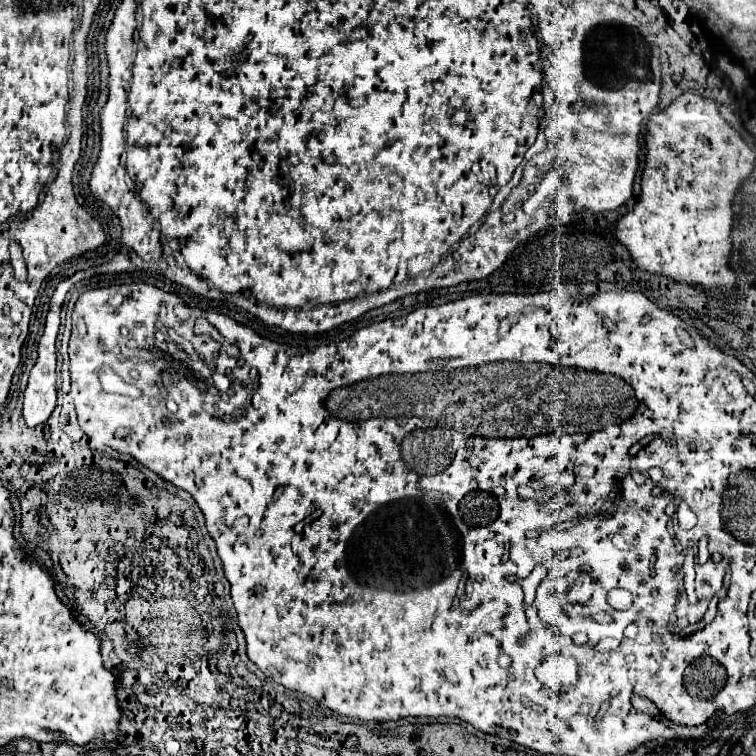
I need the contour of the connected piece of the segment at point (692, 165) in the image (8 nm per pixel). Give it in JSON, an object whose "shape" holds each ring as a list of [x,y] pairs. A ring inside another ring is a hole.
{"shape":[[[682,94],[662,114],[650,118],[646,146],[648,150],[642,174],[642,194],[634,210],[618,220],[614,236],[624,246],[628,246],[638,268],[668,276],[672,280],[700,284],[716,298],[722,296],[720,288],[724,290],[724,296],[730,296],[728,290],[736,284],[734,272],[728,268],[732,228],[730,202],[738,184],[754,168],[754,152],[746,146],[742,136],[720,116],[714,100],[700,98],[696,94]]]}

